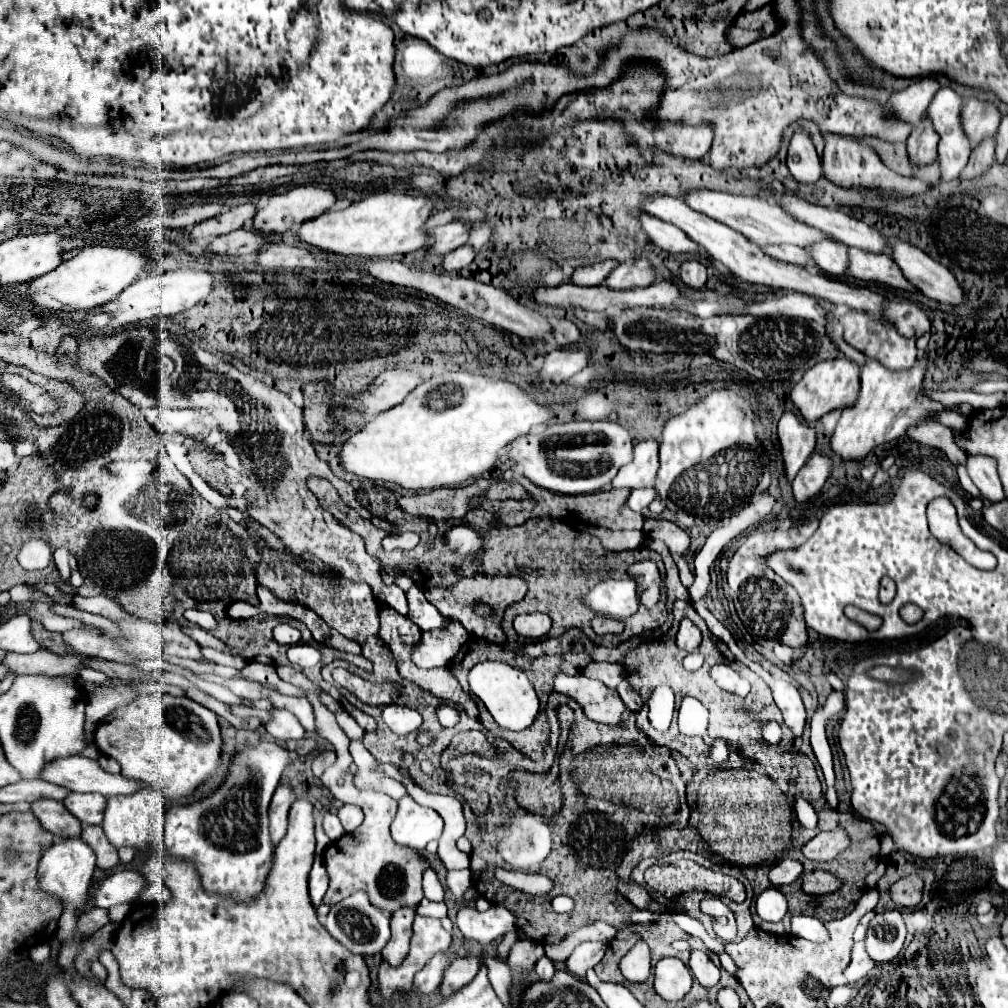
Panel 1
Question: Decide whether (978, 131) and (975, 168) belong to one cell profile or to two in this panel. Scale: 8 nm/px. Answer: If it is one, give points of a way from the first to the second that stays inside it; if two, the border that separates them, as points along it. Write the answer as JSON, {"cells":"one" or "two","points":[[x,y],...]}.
{"cells":"two","points":[[973,148],[978,148],[978,145],[981,145],[985,140],[990,140],[991,138],[993,138]]}

